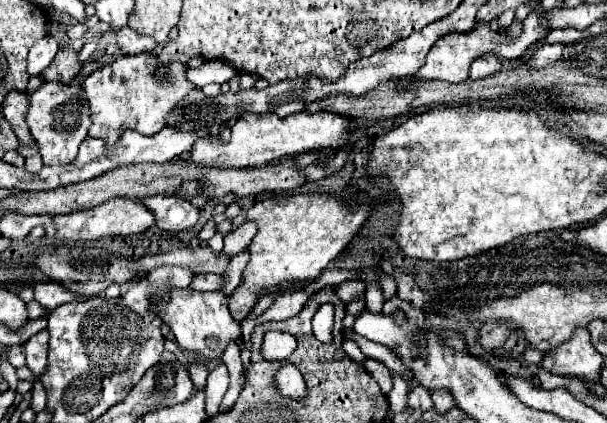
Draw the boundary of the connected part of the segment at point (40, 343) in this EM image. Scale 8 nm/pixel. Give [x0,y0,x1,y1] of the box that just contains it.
[25,330,47,378]

